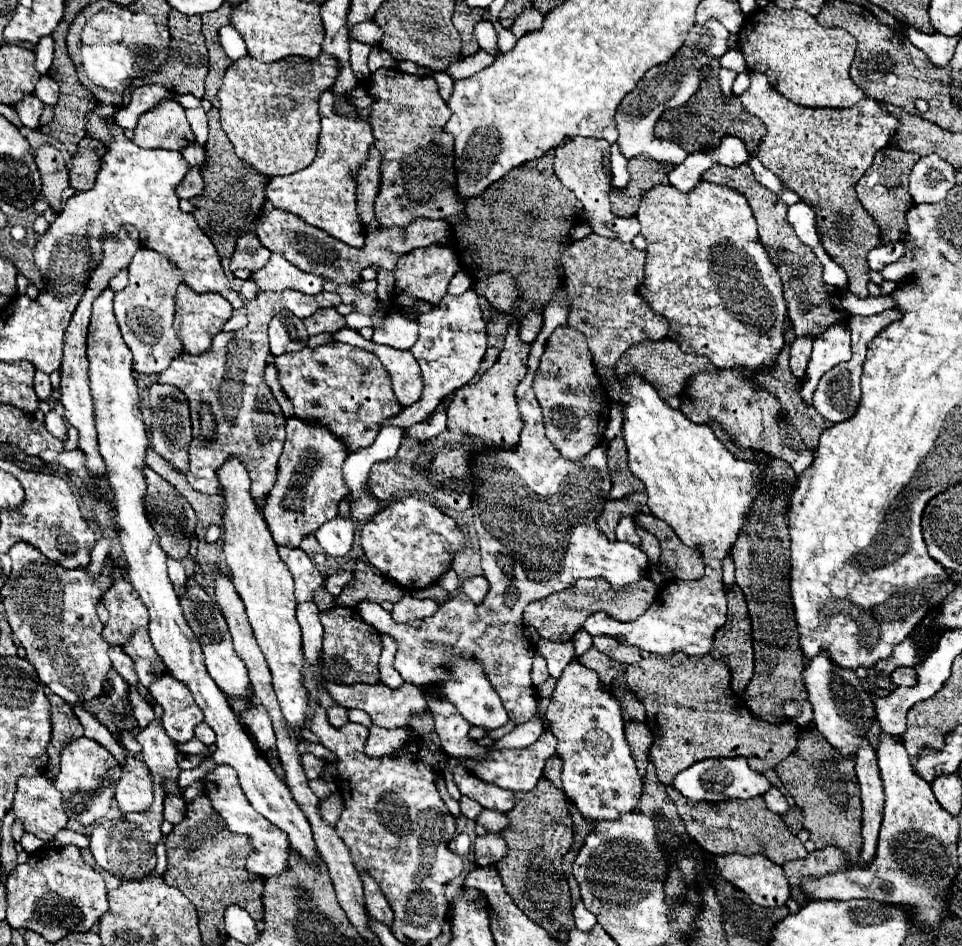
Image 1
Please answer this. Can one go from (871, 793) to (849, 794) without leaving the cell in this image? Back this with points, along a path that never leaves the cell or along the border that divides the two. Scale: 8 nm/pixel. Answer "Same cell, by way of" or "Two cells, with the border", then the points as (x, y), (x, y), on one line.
Two cells, with the border (855, 759), (855, 771), (861, 788), (863, 808), (861, 831), (863, 846), (857, 865)

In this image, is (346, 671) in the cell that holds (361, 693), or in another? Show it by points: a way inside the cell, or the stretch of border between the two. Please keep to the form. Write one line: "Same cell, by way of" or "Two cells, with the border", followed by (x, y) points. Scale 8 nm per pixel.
Two cells, with the border (320, 676), (324, 677), (326, 680), (329, 680), (330, 682), (335, 682), (336, 684), (343, 685), (352, 685), (359, 683), (372, 685), (381, 681)

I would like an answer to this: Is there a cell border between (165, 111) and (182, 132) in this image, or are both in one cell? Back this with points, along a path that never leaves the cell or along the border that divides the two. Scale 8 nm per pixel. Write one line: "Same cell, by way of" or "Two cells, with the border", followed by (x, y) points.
Same cell, by way of (183, 124)

